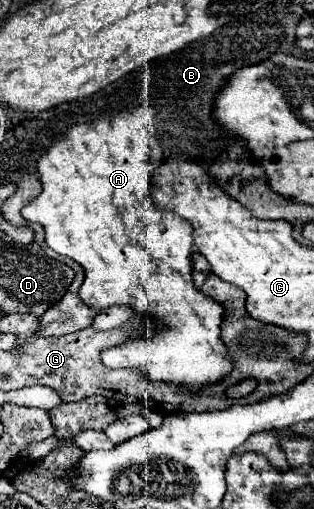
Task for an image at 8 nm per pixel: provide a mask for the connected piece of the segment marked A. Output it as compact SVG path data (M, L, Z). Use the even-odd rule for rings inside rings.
M142 104L130 110L90 118L90 122L86 116L66 118L66 132L44 148L36 162L42 192L22 208L22 216L26 222L36 222L44 228L48 236L46 242L54 252L76 260L84 268L86 278L80 288L80 298L86 304L98 310L128 304L134 314L152 316L152 322L160 326L160 332L152 338L130 340L102 352L102 362L108 368L140 368L148 380L166 380L196 392L200 386L218 382L222 376L230 374L232 362L220 340L222 304L202 294L192 284L192 228L182 216L160 210L152 200L152 176L164 160L154 116L154 106Z

